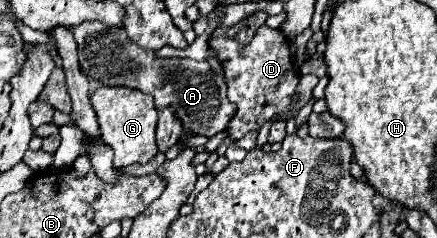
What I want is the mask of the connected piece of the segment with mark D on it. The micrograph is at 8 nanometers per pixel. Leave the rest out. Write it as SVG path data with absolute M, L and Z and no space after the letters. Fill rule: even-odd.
M261 25L249 45L241 45L225 33L217 33L217 37L209 41L209 49L217 55L227 81L227 95L237 105L237 115L233 115L227 125L229 139L239 141L249 131L259 131L267 121L277 119L281 113L291 113L291 105L297 103L299 73L293 65L289 41L279 29Z

